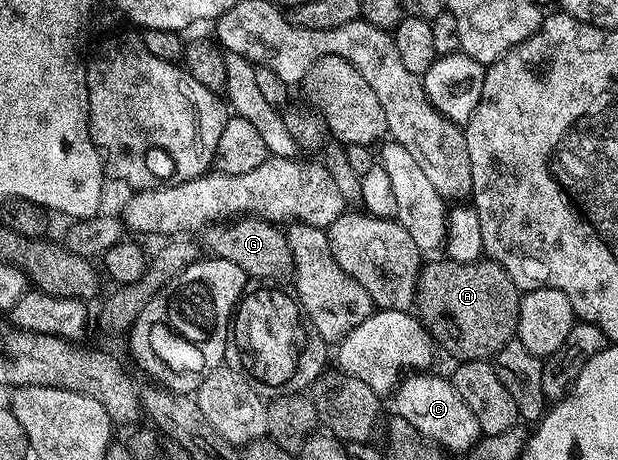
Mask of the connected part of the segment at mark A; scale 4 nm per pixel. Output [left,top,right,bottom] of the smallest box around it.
[414,258,520,361]

